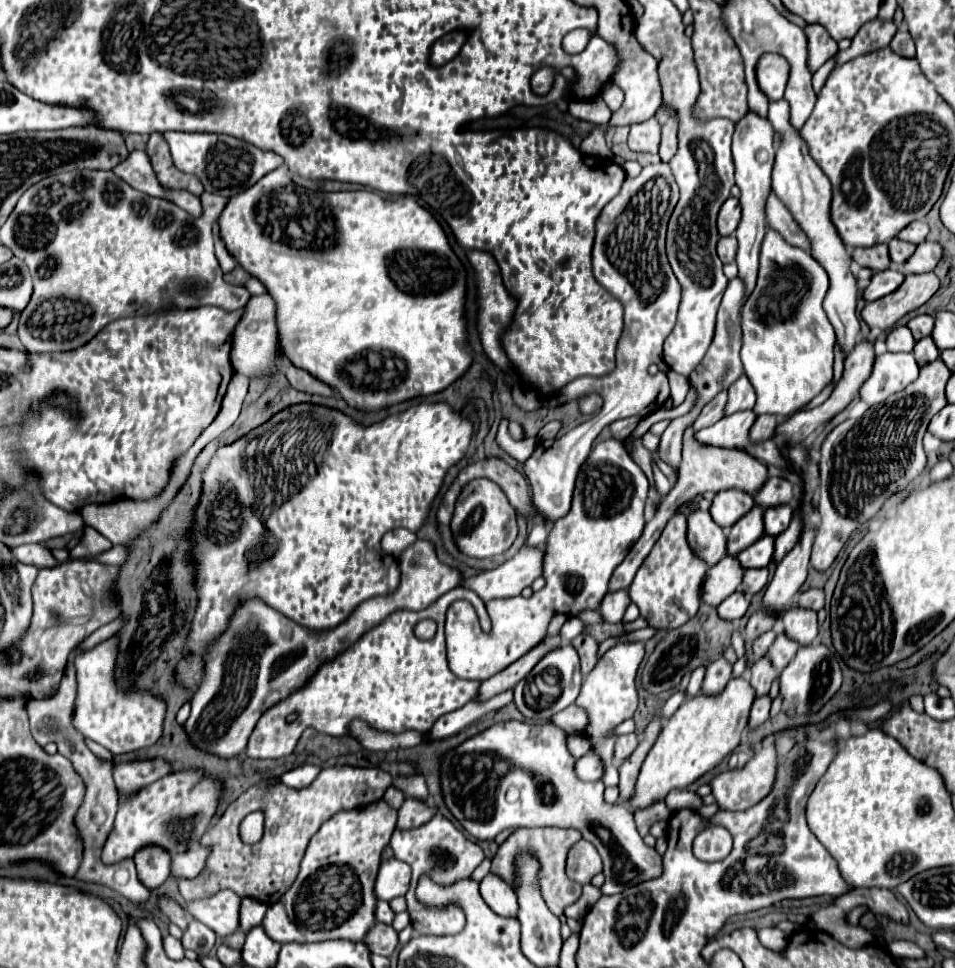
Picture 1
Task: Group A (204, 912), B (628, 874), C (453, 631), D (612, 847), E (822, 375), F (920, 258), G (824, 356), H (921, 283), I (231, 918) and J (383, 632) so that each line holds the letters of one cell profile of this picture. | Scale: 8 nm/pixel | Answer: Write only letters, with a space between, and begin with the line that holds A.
A I
B D
C
E G
F
H
J

